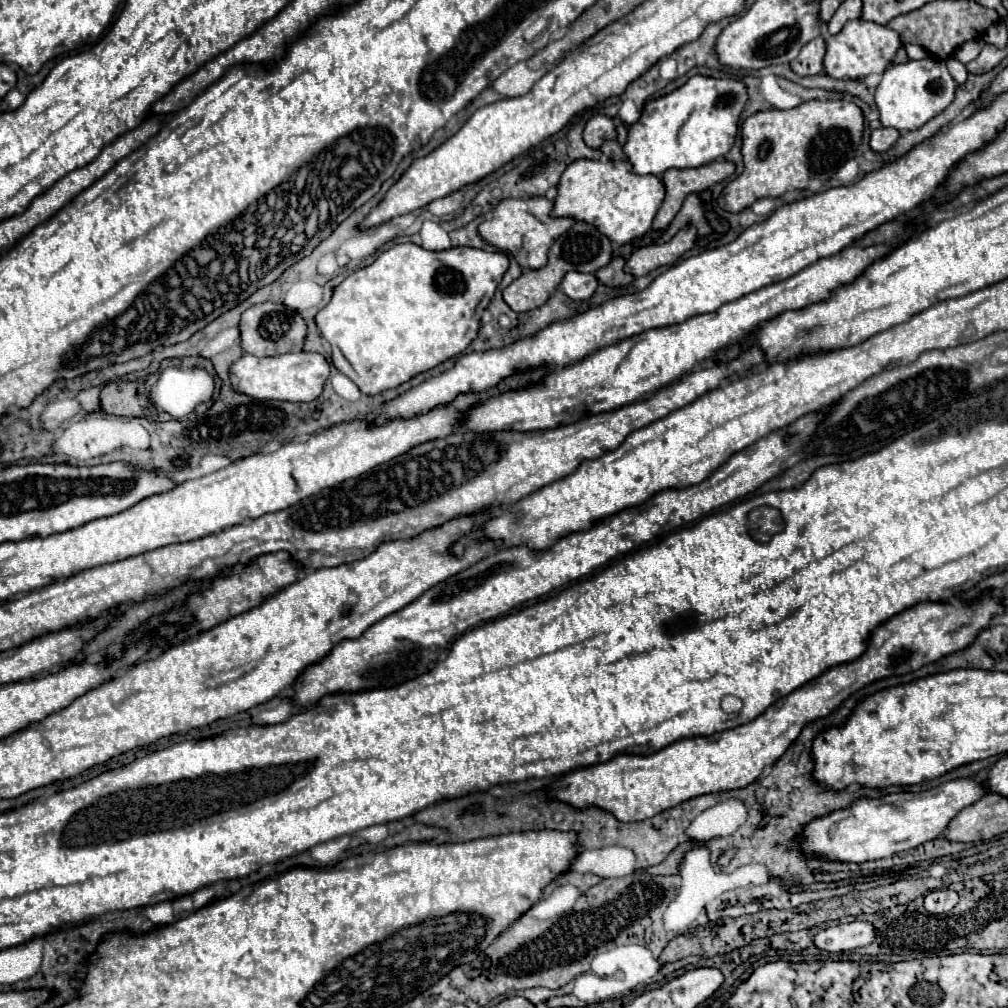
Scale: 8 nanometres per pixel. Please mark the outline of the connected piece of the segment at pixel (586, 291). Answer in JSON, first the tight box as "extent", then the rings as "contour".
{"extent":[560,271,598,301],"contour":[[[568,271],[560,283],[562,291],[572,299],[572,301],[584,301],[590,299],[592,293],[598,287],[598,281],[590,273],[578,273],[578,271]]]}

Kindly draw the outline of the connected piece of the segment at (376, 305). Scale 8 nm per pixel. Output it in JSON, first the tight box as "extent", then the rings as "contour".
{"extent":[314,243,508,395],"contour":[[[398,243],[380,253],[372,265],[348,275],[334,289],[330,303],[316,313],[314,321],[332,347],[334,367],[350,377],[362,393],[378,395],[464,353],[476,339],[482,309],[488,307],[508,265],[508,257],[500,251],[488,253],[474,247],[452,247],[436,253],[414,243]]]}

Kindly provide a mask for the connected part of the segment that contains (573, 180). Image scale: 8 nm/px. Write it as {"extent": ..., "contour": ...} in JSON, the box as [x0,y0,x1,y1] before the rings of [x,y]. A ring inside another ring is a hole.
{"extent":[550,159,664,245],"contour":[[[578,159],[566,167],[558,183],[558,195],[554,199],[554,209],[550,217],[572,217],[586,221],[612,243],[624,245],[632,239],[642,237],[654,221],[656,211],[664,199],[664,183],[656,175],[636,175],[630,173],[630,163],[626,161],[590,161]]]}

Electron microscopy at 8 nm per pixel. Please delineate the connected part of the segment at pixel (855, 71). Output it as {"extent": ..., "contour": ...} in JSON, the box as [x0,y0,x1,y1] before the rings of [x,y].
{"extent":[824,19,900,79],"contour":[[[854,19],[846,23],[846,27],[838,35],[826,37],[826,55],[824,55],[824,73],[832,79],[862,79],[870,73],[882,75],[886,71],[886,65],[896,55],[900,47],[900,37],[896,31],[870,23],[864,19]]]}

